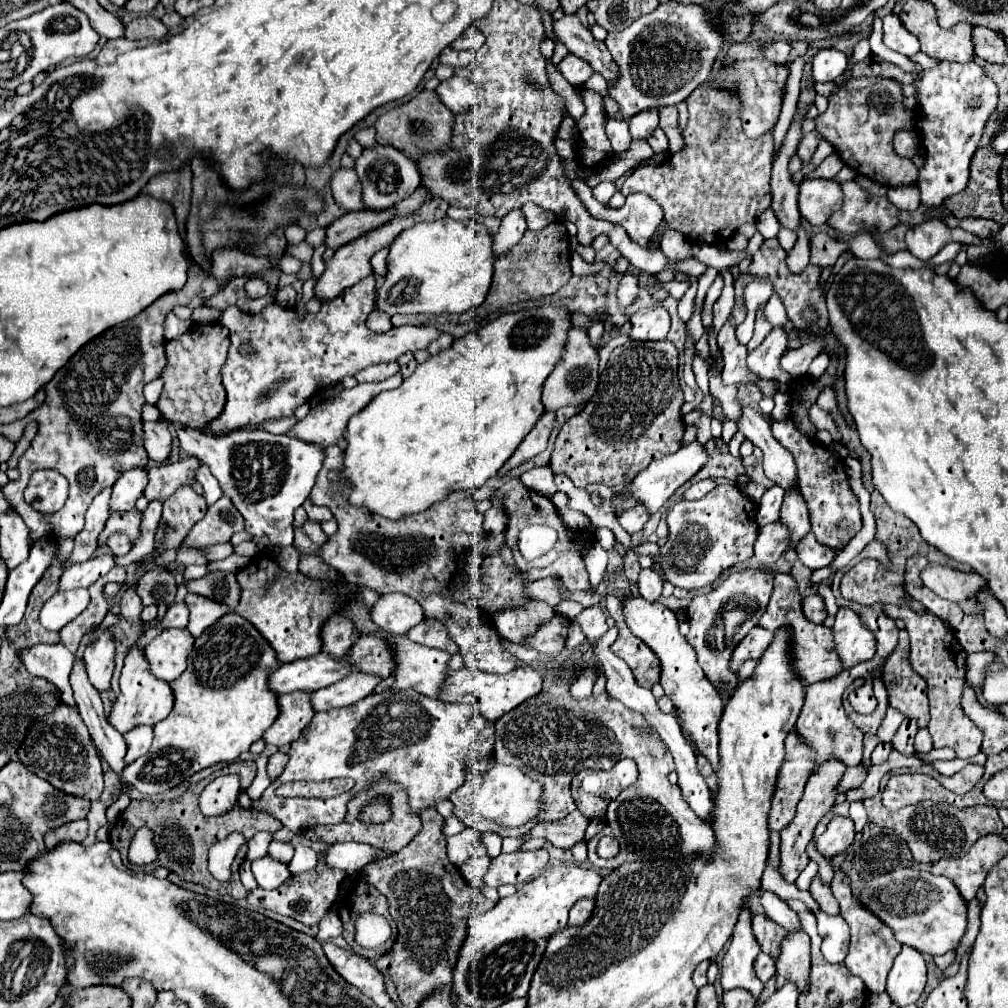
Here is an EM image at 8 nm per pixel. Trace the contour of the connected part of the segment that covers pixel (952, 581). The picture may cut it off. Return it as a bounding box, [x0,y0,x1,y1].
[920,563,986,603]

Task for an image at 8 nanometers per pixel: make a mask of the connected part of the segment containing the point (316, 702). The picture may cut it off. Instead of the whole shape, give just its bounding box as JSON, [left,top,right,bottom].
[312,671,380,711]

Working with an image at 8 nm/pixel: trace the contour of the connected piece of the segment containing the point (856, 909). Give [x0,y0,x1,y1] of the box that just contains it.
[832,879,900,993]

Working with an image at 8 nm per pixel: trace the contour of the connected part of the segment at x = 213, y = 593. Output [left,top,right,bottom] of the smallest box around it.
[186,571,240,611]

